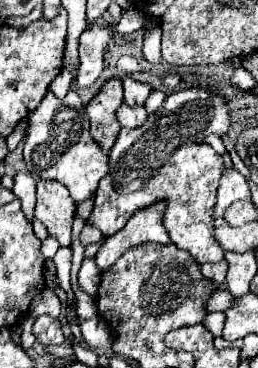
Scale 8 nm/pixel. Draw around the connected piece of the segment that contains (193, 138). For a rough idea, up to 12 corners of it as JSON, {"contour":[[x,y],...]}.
{"contour":[[166,97],[122,129],[88,223],[106,237],[164,201],[172,243],[218,263],[212,207],[224,171],[206,135],[230,105]]}

